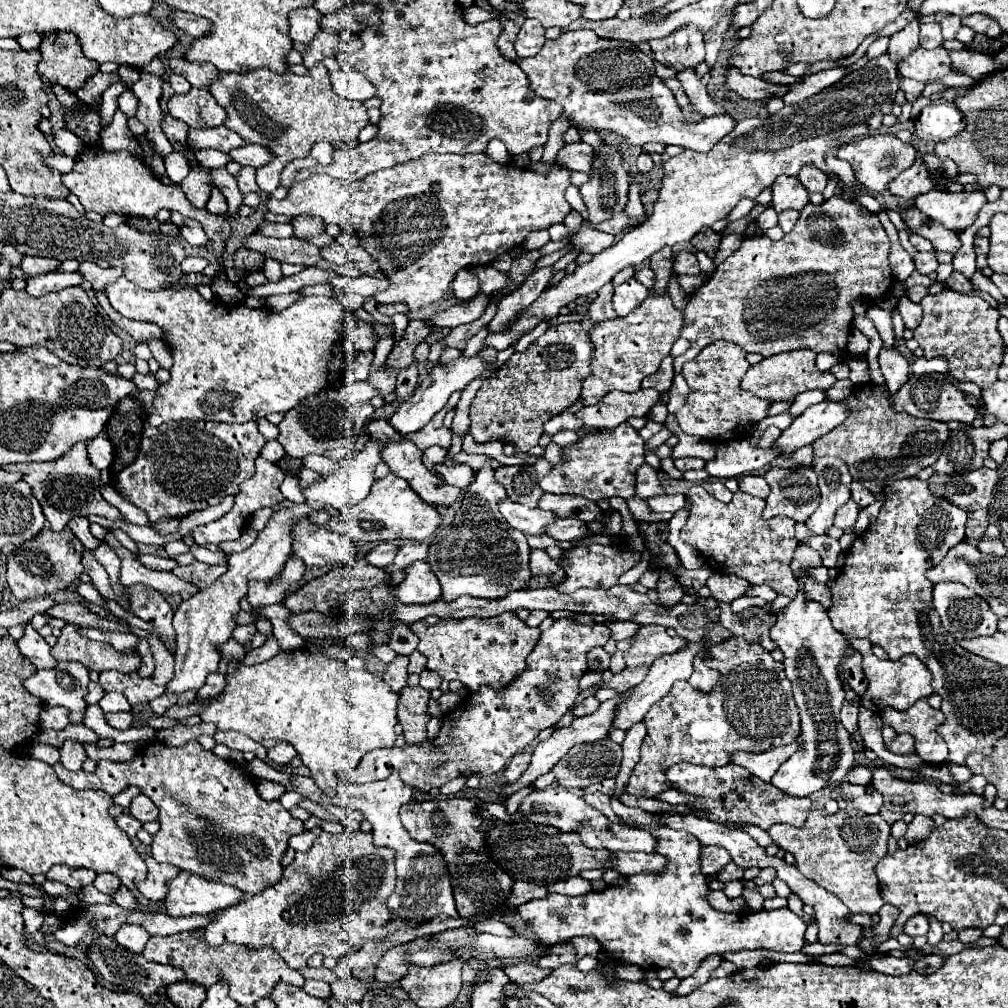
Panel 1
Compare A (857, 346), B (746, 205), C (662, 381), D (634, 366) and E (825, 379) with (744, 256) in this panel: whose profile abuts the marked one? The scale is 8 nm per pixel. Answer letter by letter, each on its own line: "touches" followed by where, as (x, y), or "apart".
A: touches (847, 340)
B: apart
C: touches (672, 366)
D: touches (683, 324)
E: touches (792, 350)

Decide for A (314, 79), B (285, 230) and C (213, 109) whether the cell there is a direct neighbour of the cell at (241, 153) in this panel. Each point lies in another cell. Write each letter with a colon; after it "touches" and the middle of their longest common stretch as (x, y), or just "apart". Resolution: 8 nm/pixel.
A: touches (268, 149)
B: apart
C: apart

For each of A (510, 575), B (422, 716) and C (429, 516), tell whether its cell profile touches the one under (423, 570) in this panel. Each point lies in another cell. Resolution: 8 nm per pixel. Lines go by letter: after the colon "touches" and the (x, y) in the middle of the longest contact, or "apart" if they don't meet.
A: touches (436, 577)
B: apart
C: apart

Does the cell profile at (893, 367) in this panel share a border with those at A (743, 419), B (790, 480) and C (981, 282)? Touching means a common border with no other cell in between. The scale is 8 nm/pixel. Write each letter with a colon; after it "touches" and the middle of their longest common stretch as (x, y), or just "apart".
A: apart
B: apart
C: apart

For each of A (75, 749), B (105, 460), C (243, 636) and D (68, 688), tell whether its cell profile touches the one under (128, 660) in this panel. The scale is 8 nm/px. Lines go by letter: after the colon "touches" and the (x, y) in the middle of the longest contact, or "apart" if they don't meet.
A: apart
B: apart
C: apart
D: touches (76, 661)

